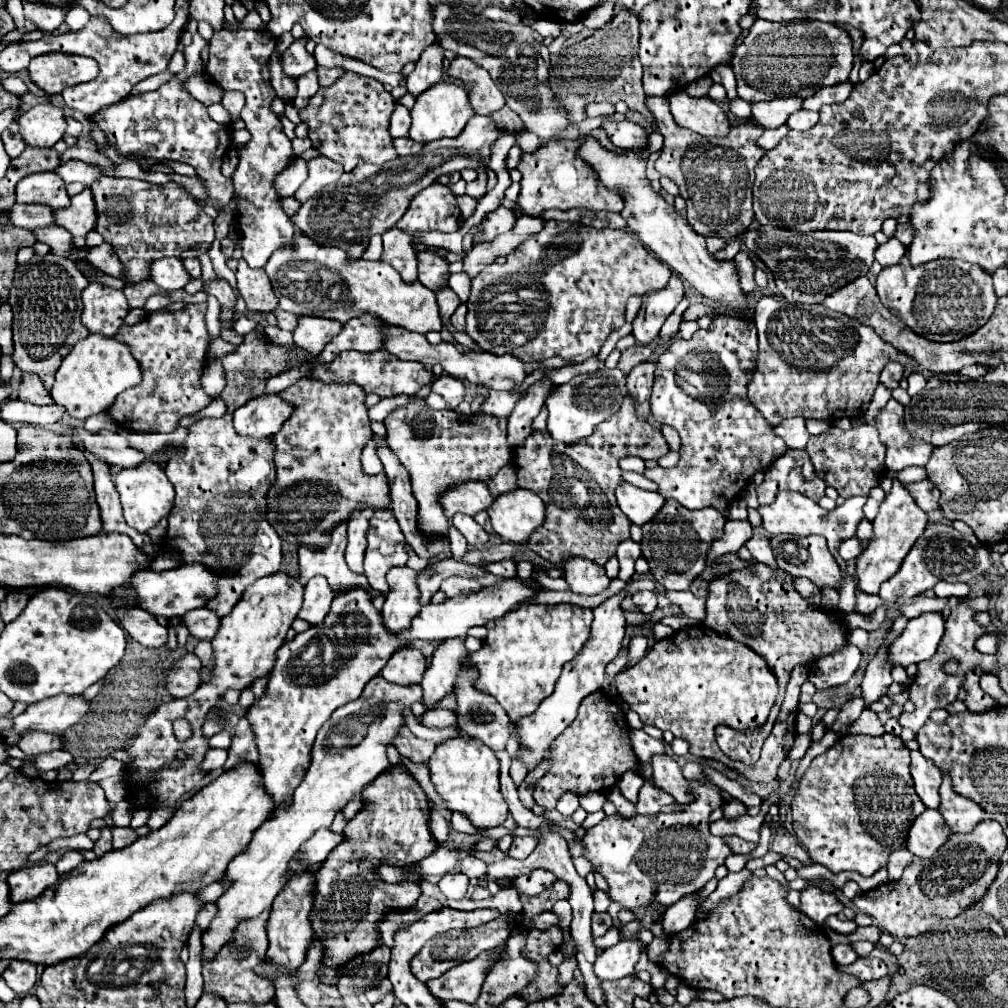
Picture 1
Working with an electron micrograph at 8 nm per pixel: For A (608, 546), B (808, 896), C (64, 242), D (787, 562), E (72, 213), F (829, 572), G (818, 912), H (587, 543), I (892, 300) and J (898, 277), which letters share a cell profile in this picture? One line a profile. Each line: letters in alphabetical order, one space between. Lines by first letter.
A H
B G
C
D F
E
I J

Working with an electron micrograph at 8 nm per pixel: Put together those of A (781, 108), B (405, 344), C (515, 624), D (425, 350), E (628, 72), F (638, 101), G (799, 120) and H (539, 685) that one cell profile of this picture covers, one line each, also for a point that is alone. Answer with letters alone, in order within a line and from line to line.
A
B D
C H
E F
G

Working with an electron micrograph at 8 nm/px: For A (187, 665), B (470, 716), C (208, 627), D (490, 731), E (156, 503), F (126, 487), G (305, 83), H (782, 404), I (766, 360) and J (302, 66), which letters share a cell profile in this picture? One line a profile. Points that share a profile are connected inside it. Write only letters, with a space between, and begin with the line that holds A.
A
B D
C
E F
G
H I
J

